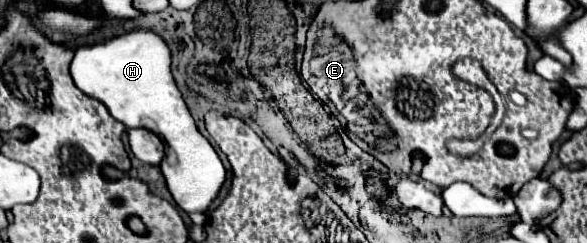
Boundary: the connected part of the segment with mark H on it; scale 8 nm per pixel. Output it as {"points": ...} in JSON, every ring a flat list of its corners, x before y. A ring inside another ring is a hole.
{"points":[[135,30,101,44,83,46,73,56,71,76,75,86,87,96,101,100,115,120,123,122,127,128,147,128,167,142,177,162,169,164,163,160,161,172,179,208,191,214,205,212,211,206,227,178,227,172,215,148,197,130,195,120,171,76,171,52,157,34,151,30]]}

